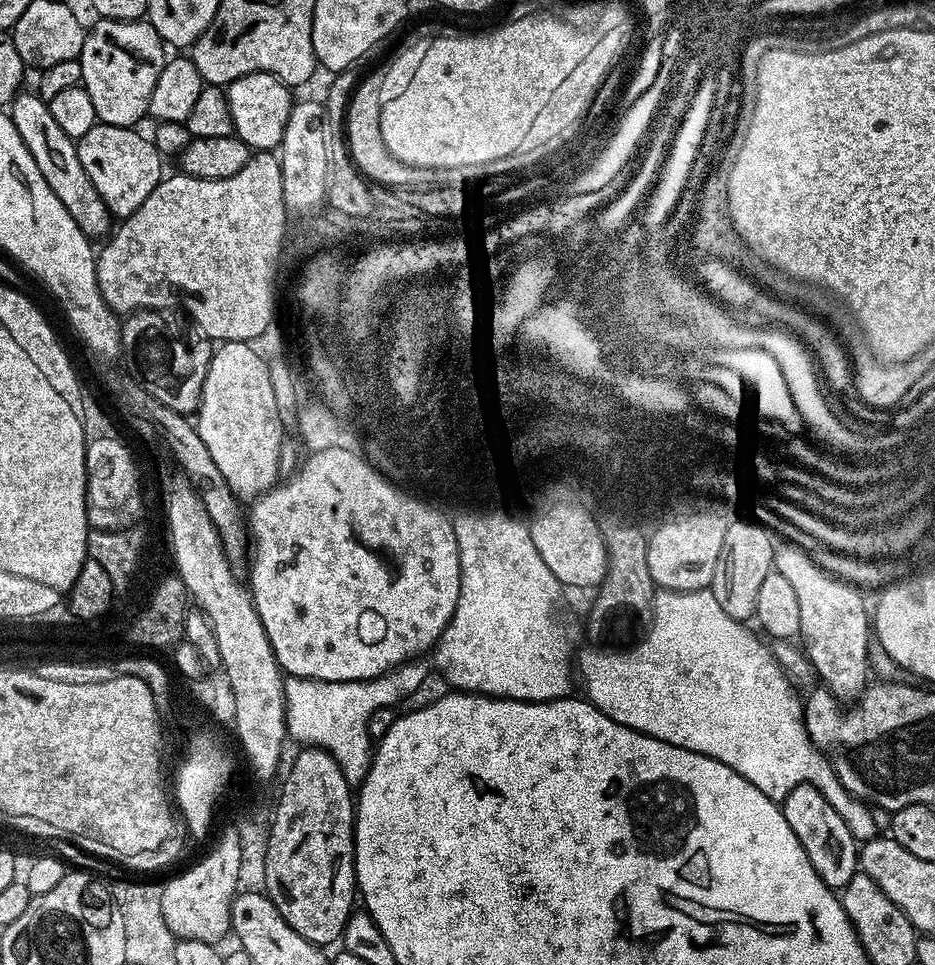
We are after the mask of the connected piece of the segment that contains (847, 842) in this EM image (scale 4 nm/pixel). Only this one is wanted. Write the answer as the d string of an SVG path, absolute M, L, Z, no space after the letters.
M800 784L782 801L786 822L798 834L814 870L822 878L822 882L833 890L847 888L853 876L858 872L858 841L850 834L846 822L842 822L842 814L826 802L826 798L812 784Z

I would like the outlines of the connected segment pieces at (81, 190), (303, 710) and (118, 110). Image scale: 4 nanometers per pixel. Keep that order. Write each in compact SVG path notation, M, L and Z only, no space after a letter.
M21 91L10 104L10 115L22 142L26 142L26 150L30 150L30 158L38 162L42 178L46 178L50 190L58 194L58 202L62 202L62 206L70 210L70 218L74 218L74 222L78 222L78 226L90 238L97 238L96 236L100 235L103 237L113 227L113 217L108 211L106 202L102 202L98 190L94 190L90 174L86 174L86 170L82 170L82 162L78 162L76 141L70 139L58 127L58 122L54 122L48 109L48 102L35 91Z
M420 662L401 664L383 676L372 680L301 680L288 678L284 681L284 723L289 737L304 746L319 746L337 758L352 748L359 738L360 728L379 708L388 708L407 696L412 696L424 684L424 668Z
M103 18L95 21L93 28L87 29L84 45L78 57L82 66L82 78L80 84L90 94L94 102L96 119L101 124L110 126L122 126L131 128L139 125L140 119L148 116L150 106L150 94L154 94L154 85L158 82L158 74L162 74L166 63L166 45L160 39L158 30L148 23L147 19L139 20L106 20Z

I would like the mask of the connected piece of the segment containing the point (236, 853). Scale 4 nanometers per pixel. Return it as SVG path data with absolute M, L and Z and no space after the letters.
M235 831L226 833L193 868L165 883L161 898L162 918L173 936L182 940L201 940L215 945L232 926L232 897L237 895L240 860L239 838Z

